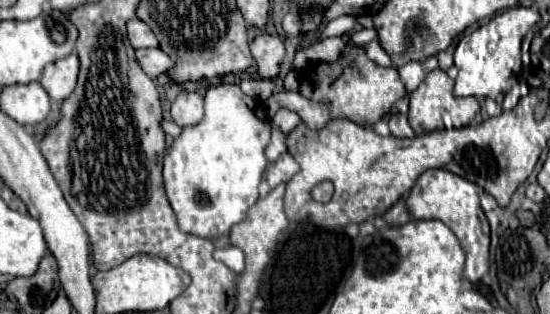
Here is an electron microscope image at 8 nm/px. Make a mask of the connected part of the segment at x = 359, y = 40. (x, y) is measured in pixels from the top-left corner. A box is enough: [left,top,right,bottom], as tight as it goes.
[350,28,377,46]

